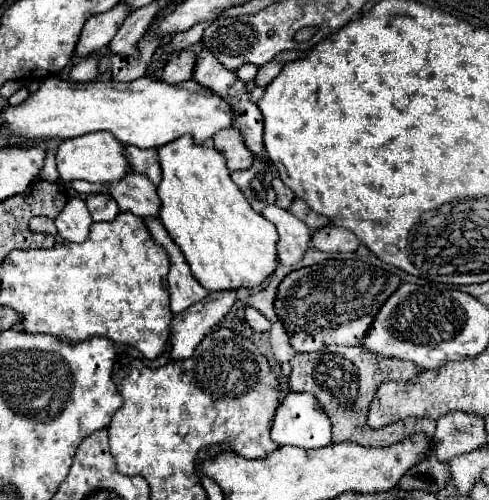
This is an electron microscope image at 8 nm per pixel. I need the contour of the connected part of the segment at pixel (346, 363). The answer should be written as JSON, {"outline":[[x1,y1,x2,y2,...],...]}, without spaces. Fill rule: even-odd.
{"outline":[[330,345,316,353,298,353,290,361,292,375,290,375,290,389,292,391,308,391,312,393,318,403,324,407,326,415,332,421,332,443,358,443,364,447,386,447,394,445,406,437,412,437,416,433,424,433,428,439,432,439,436,421,426,417,410,417,392,425,386,425,382,429,372,429,366,423,368,405,384,381,408,381,412,379,418,369,416,365,408,361,396,361,396,359,384,359,376,357,372,353,364,353,360,347,342,347,342,345]]}

